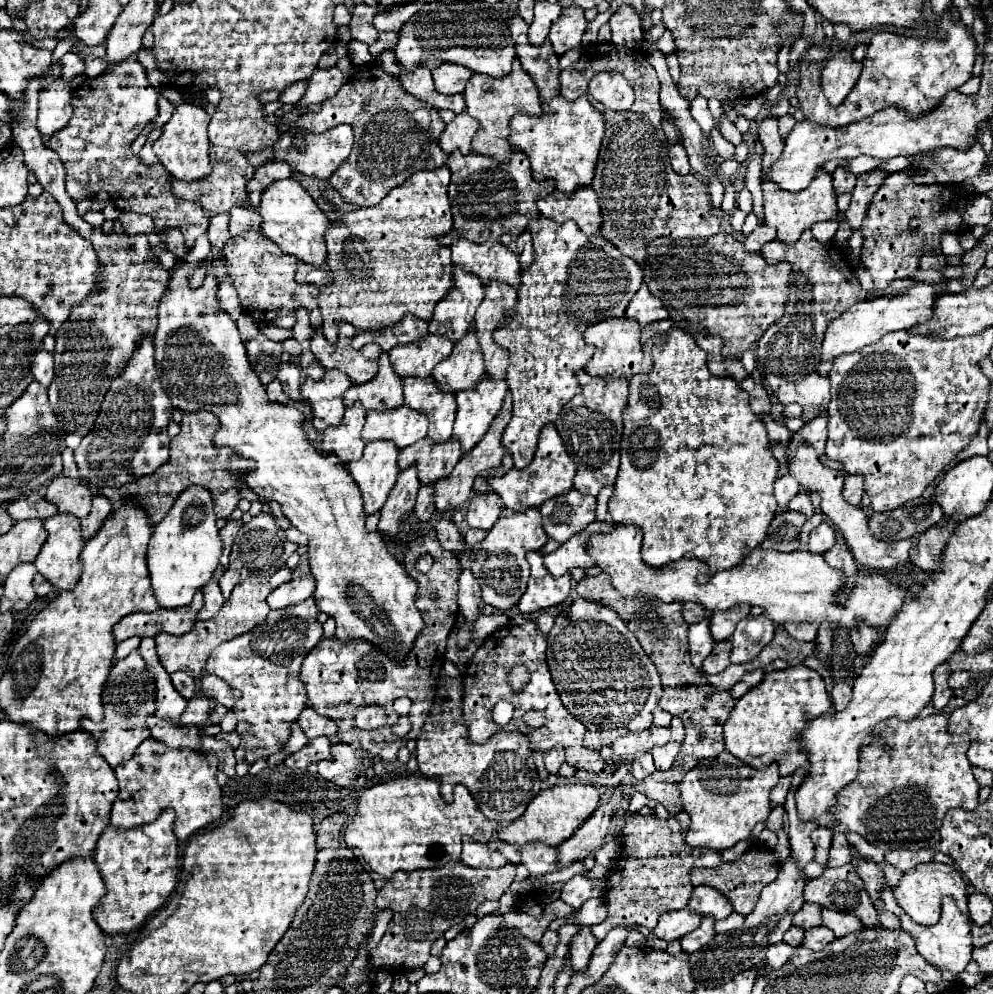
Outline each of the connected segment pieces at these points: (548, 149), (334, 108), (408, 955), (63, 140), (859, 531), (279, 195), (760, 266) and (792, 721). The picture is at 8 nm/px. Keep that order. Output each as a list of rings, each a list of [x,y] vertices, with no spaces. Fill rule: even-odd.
[[[556,97],[550,103],[550,111],[538,117],[514,115],[510,131],[510,145],[526,153],[532,165],[532,175],[538,183],[554,179],[556,189],[568,197],[572,197],[580,187],[588,187],[592,183],[604,137],[604,115],[596,111],[586,97],[580,97],[574,103],[564,97]]]
[[[382,75],[380,79],[350,79],[346,81],[340,91],[322,103],[322,109],[318,113],[304,113],[300,115],[300,119],[296,123],[278,123],[278,131],[286,133],[290,129],[304,129],[308,133],[324,133],[340,123],[346,123],[352,127],[354,131],[354,147],[350,157],[338,167],[338,171],[332,173],[330,177],[330,185],[350,203],[358,205],[358,207],[374,207],[378,205],[388,193],[390,189],[402,185],[410,175],[414,175],[416,171],[424,171],[424,169],[438,169],[446,163],[448,155],[440,149],[438,145],[438,137],[442,135],[442,127],[444,121],[438,117],[438,111],[432,107],[428,109],[428,105],[420,99],[416,99],[414,95],[408,95],[404,91],[404,87],[400,87],[400,81],[396,77],[390,75]]]
[[[452,861],[438,869],[416,869],[410,873],[396,871],[392,875],[392,879],[388,879],[386,885],[378,891],[378,897],[376,897],[376,905],[380,909],[384,909],[384,907],[392,909],[394,917],[392,917],[384,937],[380,939],[376,949],[370,953],[372,965],[378,969],[406,969],[406,971],[422,967],[430,959],[432,943],[438,937],[442,937],[448,927],[458,925],[464,921],[466,915],[476,913],[476,907],[480,903],[490,901],[490,899],[500,899],[504,895],[504,891],[510,887],[510,883],[514,881],[514,877],[516,877],[516,865],[512,865],[512,863],[508,863],[500,869],[470,869],[470,867],[464,867],[460,861]]]
[[[132,55],[128,61],[128,71],[118,67],[118,75],[126,75],[132,83],[130,87],[102,89],[102,91],[82,91],[78,87],[72,97],[74,115],[70,125],[56,135],[52,135],[44,145],[60,155],[66,167],[66,191],[78,203],[82,199],[94,197],[106,191],[114,199],[120,211],[142,211],[150,215],[156,223],[156,233],[166,229],[180,229],[184,235],[186,249],[192,249],[198,235],[208,229],[208,215],[200,203],[182,201],[172,195],[170,175],[164,169],[148,169],[138,155],[132,153],[130,145],[140,135],[144,125],[158,115],[158,91],[150,87],[146,79],[146,69]],[[142,203],[142,209],[138,209]]]
[[[810,445],[796,447],[792,453],[788,453],[788,459],[790,459],[790,465],[788,465],[790,467],[790,473],[796,475],[796,479],[800,481],[800,485],[806,487],[808,491],[816,491],[820,495],[820,499],[822,499],[822,503],[820,503],[822,513],[842,533],[842,537],[846,539],[846,543],[848,543],[854,559],[858,561],[858,565],[866,565],[866,567],[876,567],[876,569],[890,571],[890,569],[894,569],[898,565],[908,563],[908,551],[910,551],[912,545],[916,545],[916,541],[914,539],[906,539],[888,543],[874,539],[870,535],[870,529],[868,529],[868,521],[864,517],[864,511],[860,507],[850,505],[850,503],[844,501],[844,497],[842,497],[844,475],[840,471],[832,471],[826,465],[822,465],[818,461],[818,453]]]
[[[284,179],[272,183],[262,195],[258,213],[264,219],[262,235],[274,241],[286,255],[294,255],[312,267],[320,267],[324,263],[326,259],[324,231],[330,227],[330,221],[296,179]]]
[[[718,233],[714,235],[714,241],[708,241],[704,245],[676,245],[670,239],[658,239],[652,241],[648,247],[648,259],[644,263],[644,283],[656,295],[666,309],[680,311],[682,317],[710,333],[720,335],[724,339],[722,357],[724,359],[740,359],[746,349],[750,349],[752,343],[756,343],[764,331],[782,319],[784,307],[788,303],[788,285],[790,285],[790,263],[776,263],[770,265],[760,253],[748,253],[742,245],[742,241],[730,233]]]
[[[796,665],[784,671],[766,673],[764,681],[736,703],[724,723],[726,749],[754,769],[766,769],[774,761],[780,765],[780,775],[792,775],[796,769],[808,769],[808,755],[800,749],[797,735],[804,731],[810,719],[824,715],[828,709],[828,691],[818,671],[806,665]]]

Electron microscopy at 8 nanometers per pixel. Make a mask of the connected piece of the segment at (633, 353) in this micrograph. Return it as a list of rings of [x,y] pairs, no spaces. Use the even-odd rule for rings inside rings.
[[[604,319],[592,327],[588,327],[584,341],[594,345],[594,357],[590,359],[586,373],[592,377],[612,377],[612,379],[630,379],[636,373],[648,373],[652,369],[652,361],[646,359],[642,345],[640,345],[640,325],[634,319]]]

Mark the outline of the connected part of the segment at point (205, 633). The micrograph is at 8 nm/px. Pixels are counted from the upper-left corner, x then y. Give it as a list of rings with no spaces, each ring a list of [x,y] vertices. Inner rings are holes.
[[[288,567],[278,569],[272,577],[266,577],[266,579],[258,579],[258,577],[244,579],[234,587],[230,599],[226,599],[220,613],[214,615],[212,619],[198,621],[192,627],[190,633],[180,635],[180,637],[176,637],[176,635],[158,635],[156,637],[156,649],[158,649],[158,657],[160,657],[160,663],[164,665],[164,669],[168,673],[184,671],[184,673],[190,673],[192,677],[198,677],[204,671],[206,659],[208,659],[212,649],[216,649],[224,641],[234,639],[236,635],[252,631],[252,627],[260,625],[266,619],[266,615],[270,611],[270,607],[266,603],[266,597],[270,595],[270,591],[274,591],[282,583],[288,583],[290,579],[292,579],[292,571]]]

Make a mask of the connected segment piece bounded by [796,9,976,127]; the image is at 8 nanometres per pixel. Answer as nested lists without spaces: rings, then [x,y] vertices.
[[[950,9],[942,15],[940,27],[948,33],[946,41],[938,37],[932,39],[914,39],[900,37],[894,33],[876,33],[868,45],[868,53],[862,61],[864,69],[858,79],[858,85],[848,93],[846,101],[838,107],[832,107],[822,91],[820,83],[820,65],[826,59],[826,51],[830,51],[832,41],[824,39],[808,45],[800,59],[800,85],[798,85],[798,101],[804,117],[808,121],[828,125],[828,127],[844,127],[864,117],[874,115],[890,105],[910,113],[912,117],[922,117],[938,107],[944,95],[952,89],[962,87],[972,77],[972,67],[976,59],[976,41],[970,31],[962,25],[962,21],[952,21]]]

